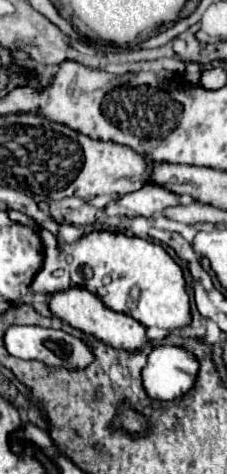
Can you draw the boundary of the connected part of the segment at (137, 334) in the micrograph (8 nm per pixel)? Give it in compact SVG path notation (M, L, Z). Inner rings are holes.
M80 287L54 293L52 301L50 301L50 311L56 317L60 317L62 321L70 323L74 329L80 329L82 333L92 335L92 337L100 339L102 343L106 343L106 345L110 345L114 349L124 349L124 351L130 351L130 353L138 353L148 343L146 327L142 323L138 323L130 315L116 313L116 311L108 309L96 295L92 295L90 291L80 289Z

